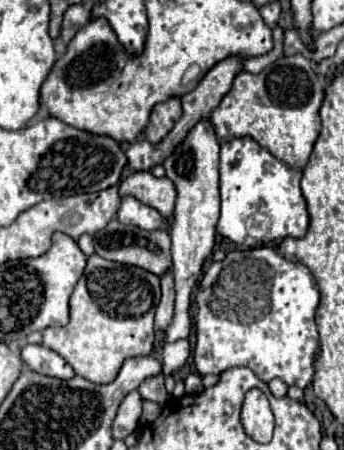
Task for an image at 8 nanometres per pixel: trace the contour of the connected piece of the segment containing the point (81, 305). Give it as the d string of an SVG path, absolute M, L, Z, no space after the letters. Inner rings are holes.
M90 255L84 275L74 287L74 293L70 297L70 309L72 319L66 327L48 327L42 331L44 345L52 351L56 351L60 357L64 357L76 375L104 385L116 379L122 363L130 357L144 357L150 355L154 349L154 313L160 303L160 279L144 271L140 267L114 263L108 259L102 259L100 255Z

